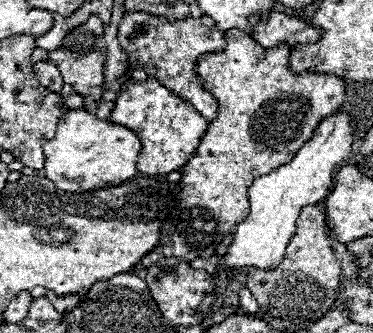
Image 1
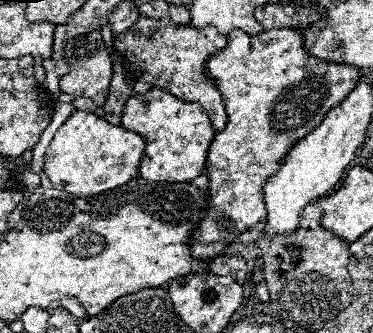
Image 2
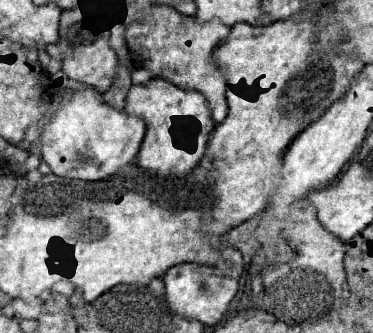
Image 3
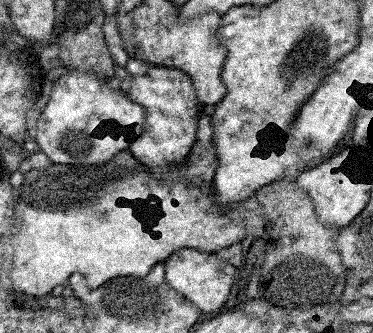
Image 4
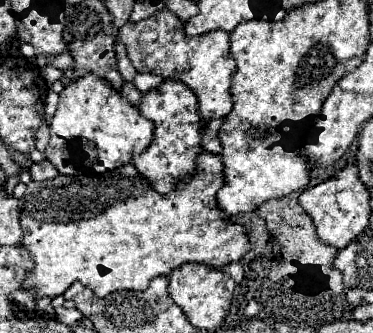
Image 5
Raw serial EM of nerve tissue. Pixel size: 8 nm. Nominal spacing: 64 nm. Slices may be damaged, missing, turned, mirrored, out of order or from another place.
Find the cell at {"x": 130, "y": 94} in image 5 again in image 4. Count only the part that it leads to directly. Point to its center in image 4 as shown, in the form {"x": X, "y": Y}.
{"x": 121, "y": 82}

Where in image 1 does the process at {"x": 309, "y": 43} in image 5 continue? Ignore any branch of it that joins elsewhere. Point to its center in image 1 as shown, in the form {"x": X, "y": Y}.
{"x": 265, "y": 112}

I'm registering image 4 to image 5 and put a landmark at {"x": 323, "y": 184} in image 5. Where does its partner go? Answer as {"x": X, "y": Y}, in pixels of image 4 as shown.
{"x": 319, "y": 166}

